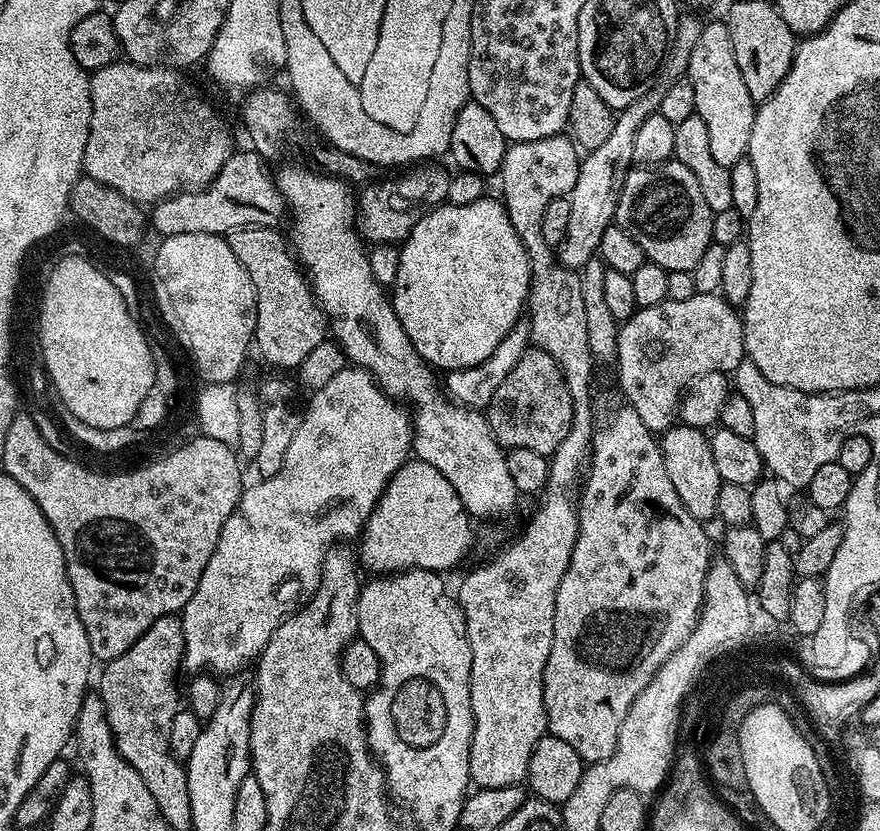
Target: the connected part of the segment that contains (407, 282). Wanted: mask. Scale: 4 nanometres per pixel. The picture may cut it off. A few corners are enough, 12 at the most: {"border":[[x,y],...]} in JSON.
{"border":[[499,199],[427,211],[390,299],[433,369],[521,323],[532,265]]}

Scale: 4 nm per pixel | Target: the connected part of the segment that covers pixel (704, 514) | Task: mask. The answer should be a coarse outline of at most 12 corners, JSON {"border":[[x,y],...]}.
{"border":[[677,422],[659,437],[682,506],[716,516],[722,481],[708,436]]}

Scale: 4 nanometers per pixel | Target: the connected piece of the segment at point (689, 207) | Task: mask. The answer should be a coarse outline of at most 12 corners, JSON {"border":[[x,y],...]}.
{"border":[[628,169],[615,227],[651,263],[691,272],[712,245],[694,174]]}

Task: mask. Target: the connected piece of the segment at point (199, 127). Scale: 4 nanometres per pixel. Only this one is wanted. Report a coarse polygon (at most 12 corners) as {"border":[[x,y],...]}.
{"border":[[175,68],[91,73],[83,175],[141,206],[234,151]]}

